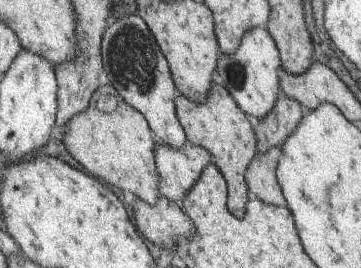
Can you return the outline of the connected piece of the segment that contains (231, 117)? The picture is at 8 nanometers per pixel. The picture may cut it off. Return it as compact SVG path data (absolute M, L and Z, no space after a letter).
M218 79L211 87L207 103L195 103L179 93L177 110L178 119L186 130L188 141L211 153L212 163L218 166L228 182L228 209L238 219L244 219L247 215L247 205L252 197L247 184L247 169L259 155L258 134L255 133L254 120L245 114L230 91Z

